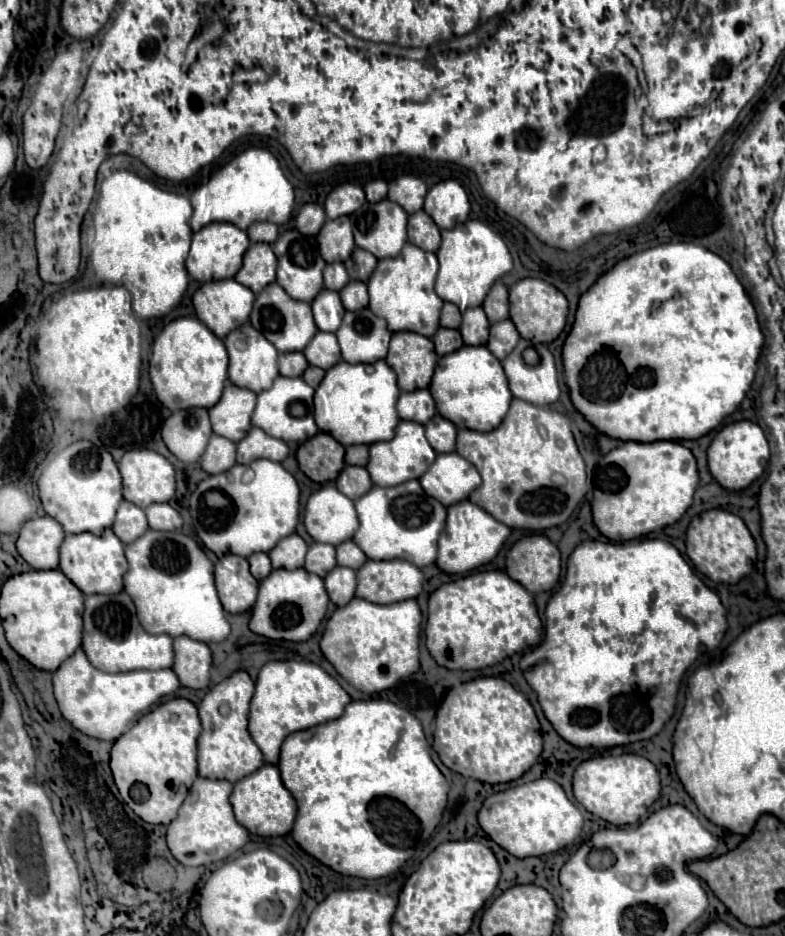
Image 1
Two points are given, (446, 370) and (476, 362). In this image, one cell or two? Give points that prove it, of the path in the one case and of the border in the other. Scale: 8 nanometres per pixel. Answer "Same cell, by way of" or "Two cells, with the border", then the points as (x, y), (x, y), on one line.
Same cell, by way of (478, 373)

